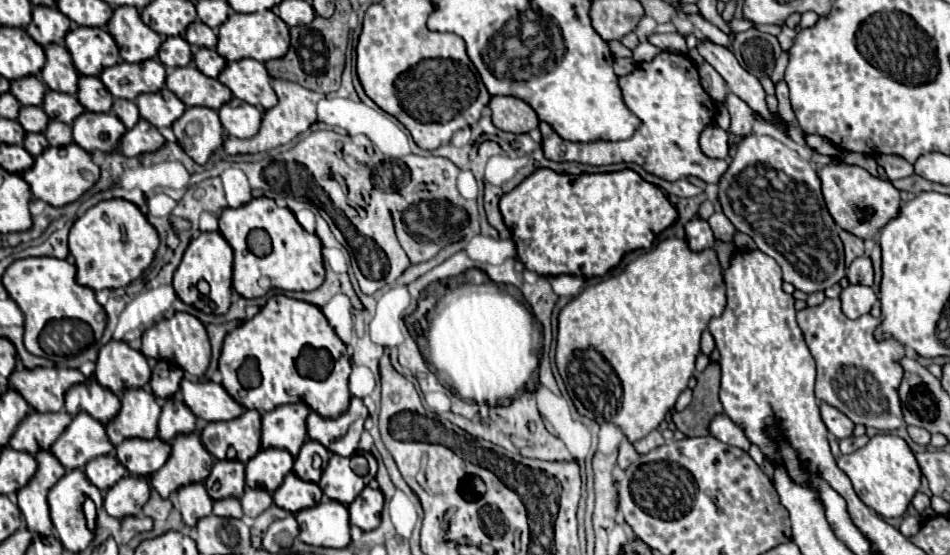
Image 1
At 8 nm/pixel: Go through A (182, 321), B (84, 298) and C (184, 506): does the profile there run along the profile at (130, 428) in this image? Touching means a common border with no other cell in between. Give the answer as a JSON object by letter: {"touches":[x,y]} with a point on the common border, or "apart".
{"A":"apart","B":"apart","C":"apart"}

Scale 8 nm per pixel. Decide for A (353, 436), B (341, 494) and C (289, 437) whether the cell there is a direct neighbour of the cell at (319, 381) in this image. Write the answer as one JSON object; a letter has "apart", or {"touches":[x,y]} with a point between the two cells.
{"A":{"touches":[331,417]},"B":"apart","C":{"touches":[288,403]}}

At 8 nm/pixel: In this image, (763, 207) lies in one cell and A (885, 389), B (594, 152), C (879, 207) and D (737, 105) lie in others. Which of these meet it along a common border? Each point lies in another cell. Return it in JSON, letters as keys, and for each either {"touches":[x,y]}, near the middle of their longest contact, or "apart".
{"A":{"touches":[818,304]},"B":{"touches":[724,172]},"C":{"touches":[823,199]},"D":{"touches":[744,136]}}

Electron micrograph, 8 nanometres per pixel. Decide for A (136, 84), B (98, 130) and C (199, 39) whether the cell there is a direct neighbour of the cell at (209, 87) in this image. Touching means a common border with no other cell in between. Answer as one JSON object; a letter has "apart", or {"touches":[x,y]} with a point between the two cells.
{"A":{"touches":[166,77]},"B":"apart","C":"apart"}

